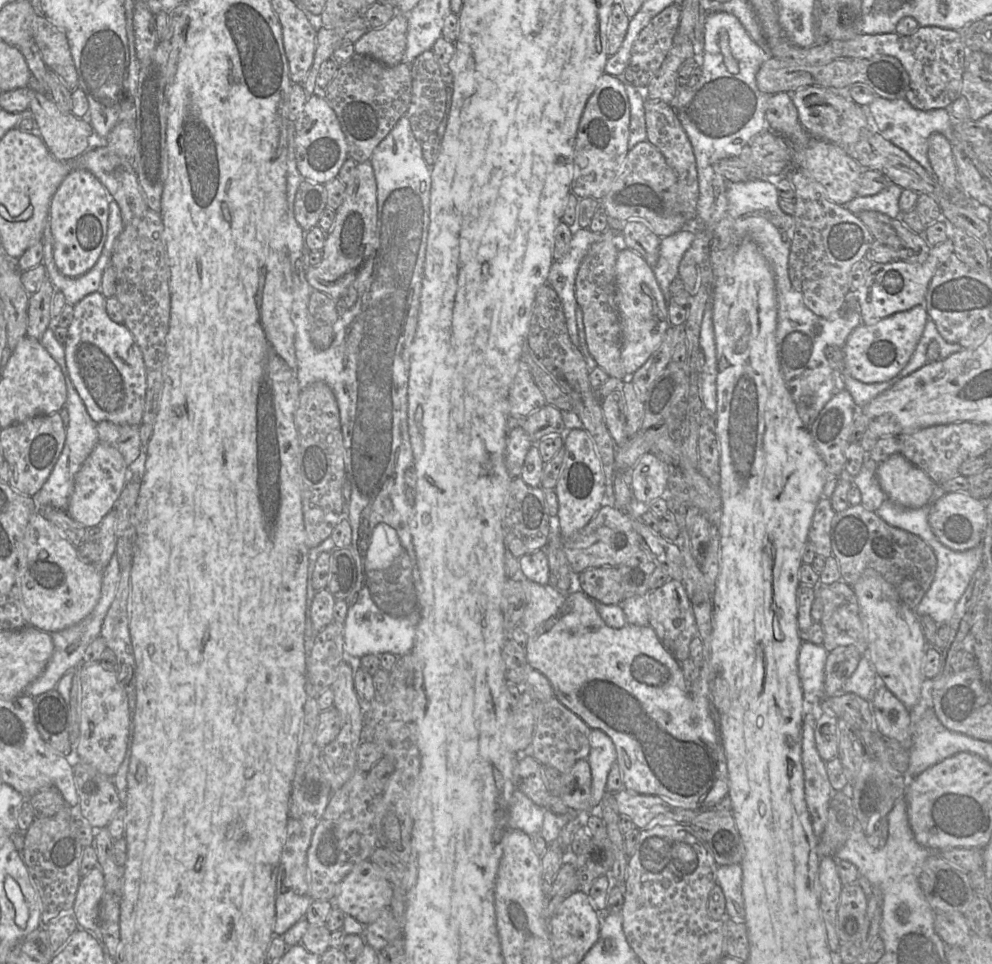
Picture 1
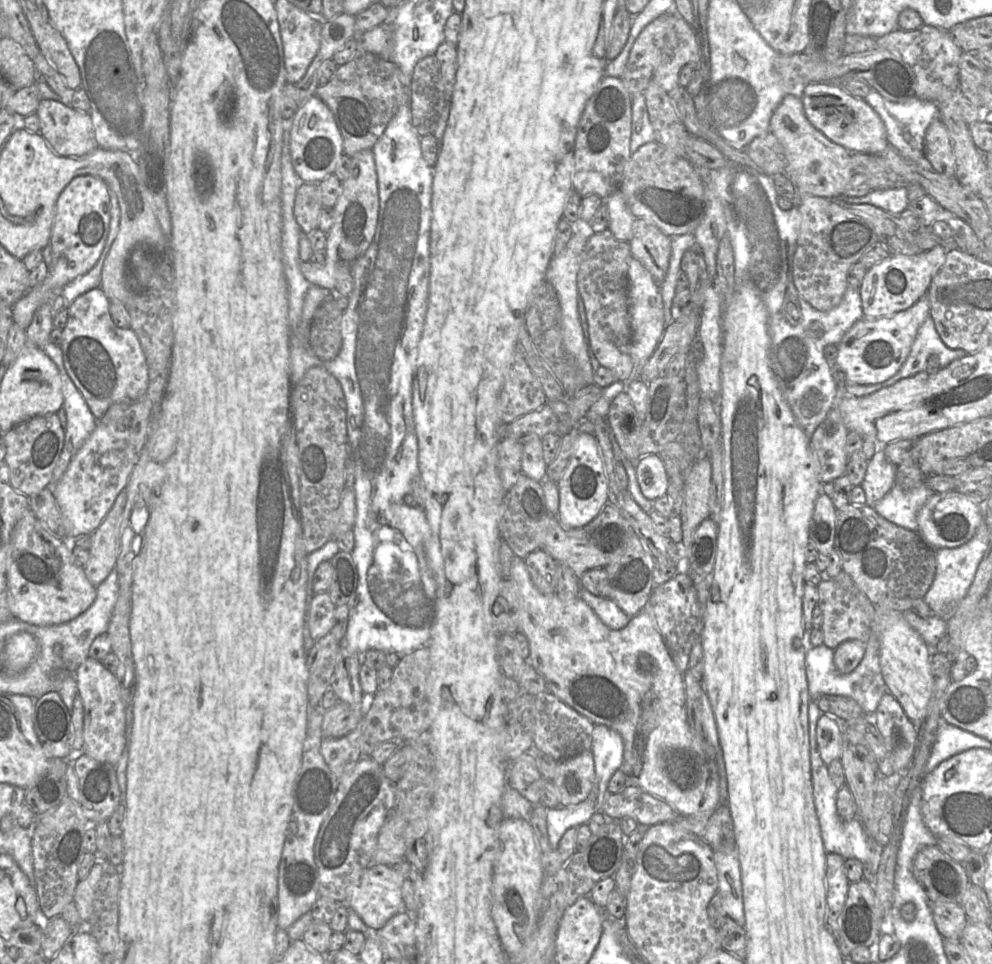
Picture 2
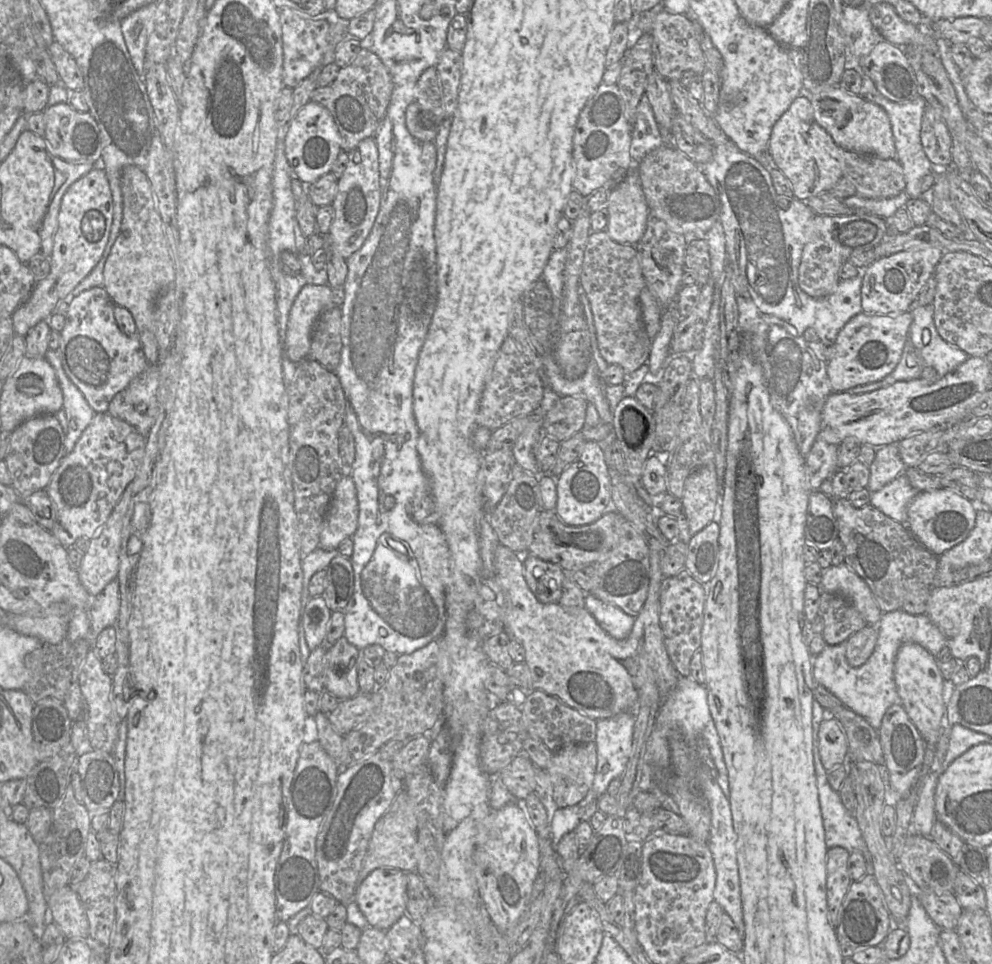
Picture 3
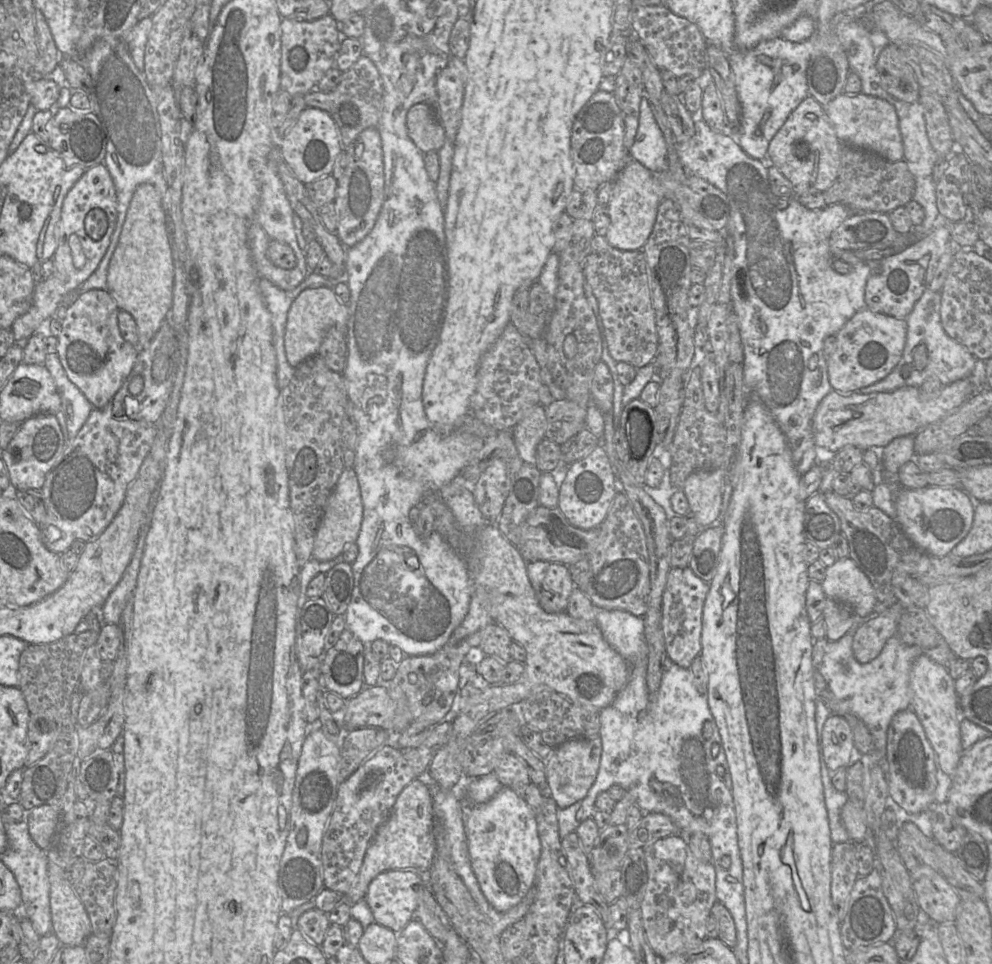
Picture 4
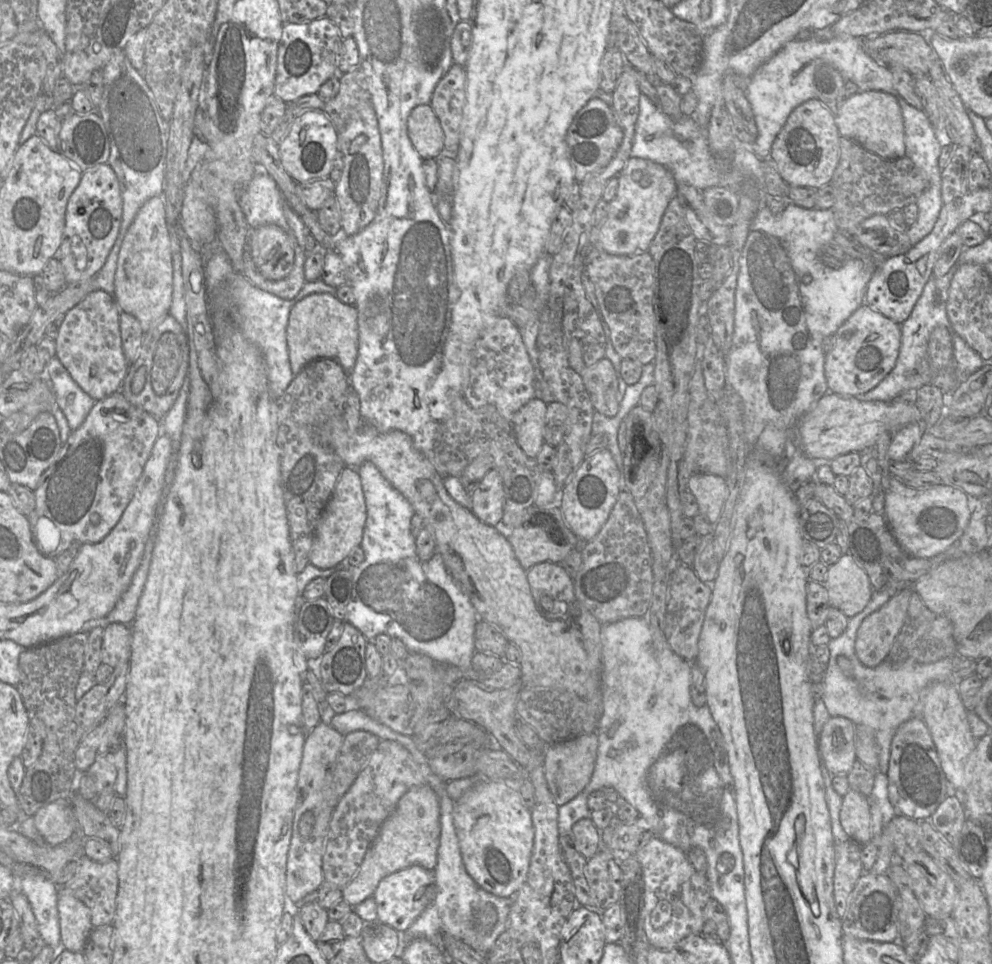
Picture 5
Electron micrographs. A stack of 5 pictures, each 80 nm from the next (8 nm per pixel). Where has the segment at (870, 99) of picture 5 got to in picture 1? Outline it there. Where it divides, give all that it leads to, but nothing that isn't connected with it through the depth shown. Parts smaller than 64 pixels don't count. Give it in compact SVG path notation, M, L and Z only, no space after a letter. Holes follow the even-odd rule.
M806 86L795 92L788 92L797 108L798 118L803 128L812 136L824 139L837 145L849 145L858 140L865 128L873 128L866 108L845 98L832 89L818 86Z

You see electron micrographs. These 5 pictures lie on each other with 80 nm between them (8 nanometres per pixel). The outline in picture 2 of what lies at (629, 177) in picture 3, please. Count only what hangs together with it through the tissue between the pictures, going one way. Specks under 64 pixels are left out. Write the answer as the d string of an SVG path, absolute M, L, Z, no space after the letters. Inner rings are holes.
M617 189L606 199L608 212L607 229L622 242L629 242L633 235L633 222L635 216L631 213L623 194Z

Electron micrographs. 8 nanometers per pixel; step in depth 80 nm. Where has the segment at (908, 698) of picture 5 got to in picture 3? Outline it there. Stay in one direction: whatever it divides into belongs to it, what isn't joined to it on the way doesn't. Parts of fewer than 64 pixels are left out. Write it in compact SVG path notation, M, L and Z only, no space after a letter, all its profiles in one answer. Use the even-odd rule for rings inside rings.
M899 609L883 613L877 626L879 634L876 646L862 666L854 668L847 662L846 641L836 645L826 644L822 652L813 657L812 675L816 683L839 698L843 705L864 717L874 729L879 730L886 710L900 703L894 680L894 664L900 647L906 643L917 643L936 657L946 643L939 628L926 614L912 615Z

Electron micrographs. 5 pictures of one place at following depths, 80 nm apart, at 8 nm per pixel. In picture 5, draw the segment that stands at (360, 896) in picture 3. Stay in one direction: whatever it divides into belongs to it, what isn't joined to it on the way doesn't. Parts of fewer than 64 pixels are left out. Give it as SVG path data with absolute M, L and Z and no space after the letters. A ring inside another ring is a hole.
M412 865L384 877L378 884L373 898L377 906L377 919L398 932L403 932L432 902L436 891L435 870Z

